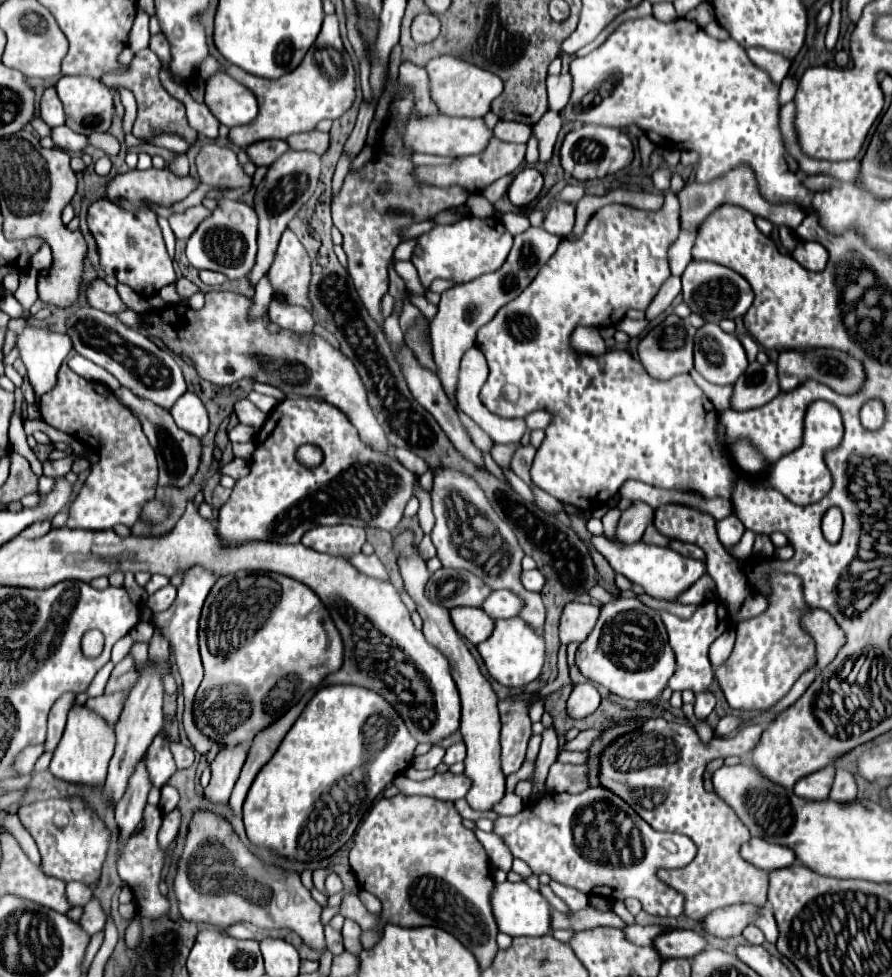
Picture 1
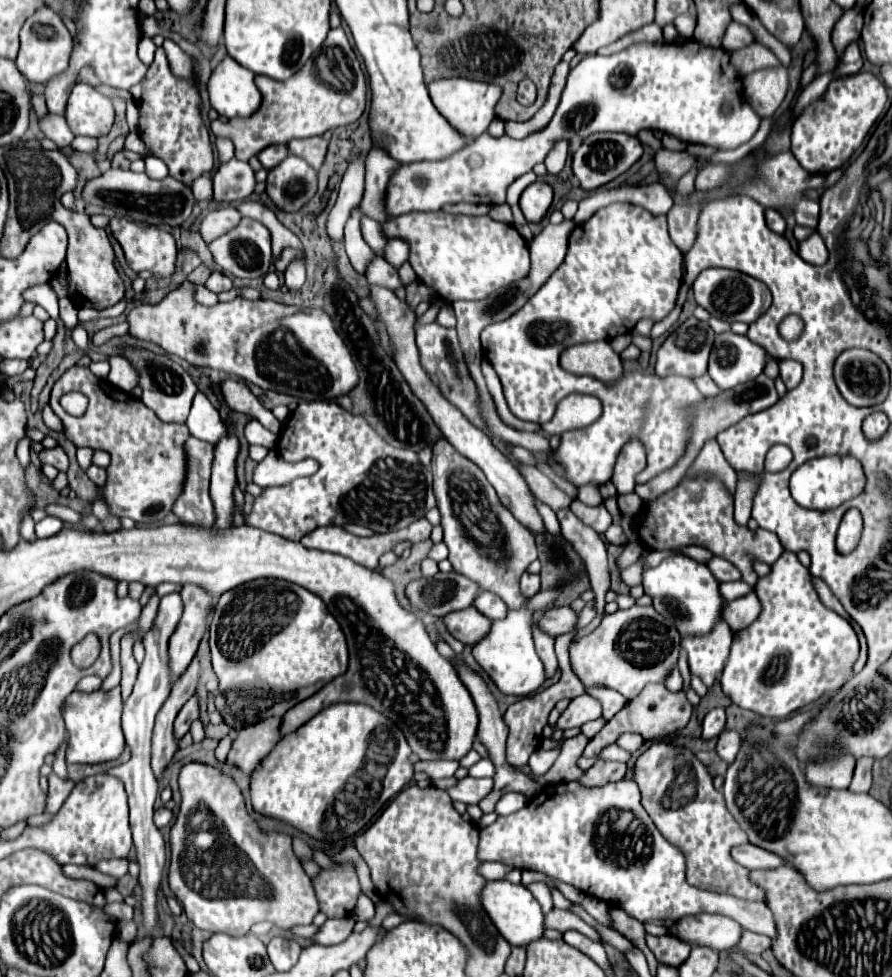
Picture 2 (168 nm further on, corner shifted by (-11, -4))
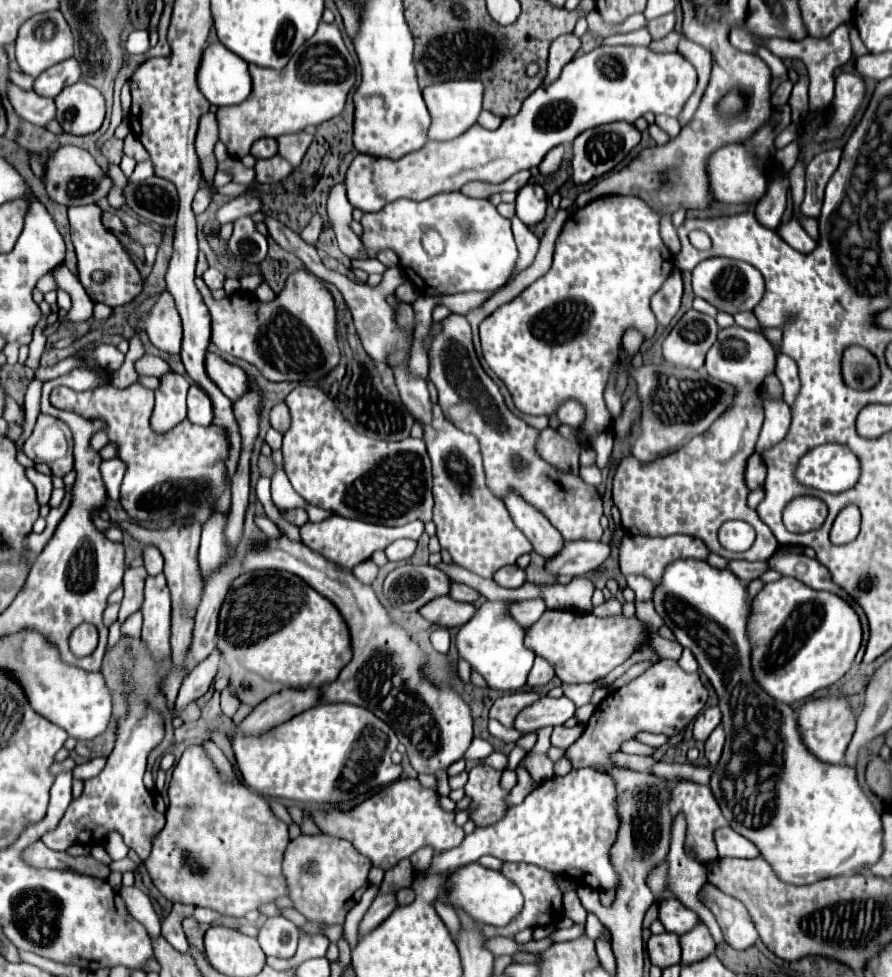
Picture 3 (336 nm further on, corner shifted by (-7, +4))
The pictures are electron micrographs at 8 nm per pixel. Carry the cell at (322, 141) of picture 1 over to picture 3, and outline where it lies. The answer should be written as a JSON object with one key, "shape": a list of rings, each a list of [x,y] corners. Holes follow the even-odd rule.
{"shape":[[[300,131],[294,135],[280,135],[276,141],[278,141],[278,155],[284,157],[286,161],[290,161],[294,167],[298,167],[306,149],[310,147],[312,135]]]}

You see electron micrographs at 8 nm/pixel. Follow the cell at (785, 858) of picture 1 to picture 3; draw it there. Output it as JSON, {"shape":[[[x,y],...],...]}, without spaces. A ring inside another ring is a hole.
{"shape":[[[722,827],[714,831],[714,841],[718,849],[718,857],[742,857],[754,859],[758,857],[758,849],[732,827]]]}

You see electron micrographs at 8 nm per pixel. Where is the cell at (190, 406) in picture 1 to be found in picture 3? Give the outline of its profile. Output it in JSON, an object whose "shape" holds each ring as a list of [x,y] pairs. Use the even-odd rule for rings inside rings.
{"shape":[[[190,383],[188,389],[188,419],[198,425],[210,425],[214,419],[210,397],[206,397],[206,391],[194,383]]]}

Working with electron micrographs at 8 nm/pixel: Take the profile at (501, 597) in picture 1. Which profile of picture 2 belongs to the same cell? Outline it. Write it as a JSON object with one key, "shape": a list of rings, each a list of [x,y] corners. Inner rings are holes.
{"shape":[[[486,591],[478,595],[474,607],[476,607],[480,613],[484,613],[486,617],[490,617],[490,619],[502,619],[502,617],[506,617],[506,613],[508,613],[506,603],[504,603],[498,595],[486,593]]]}

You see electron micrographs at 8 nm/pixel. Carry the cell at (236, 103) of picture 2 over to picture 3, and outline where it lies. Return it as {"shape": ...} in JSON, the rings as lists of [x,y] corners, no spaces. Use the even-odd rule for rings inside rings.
{"shape":[[[222,43],[208,45],[198,69],[198,89],[216,107],[242,103],[252,91],[248,63]]]}

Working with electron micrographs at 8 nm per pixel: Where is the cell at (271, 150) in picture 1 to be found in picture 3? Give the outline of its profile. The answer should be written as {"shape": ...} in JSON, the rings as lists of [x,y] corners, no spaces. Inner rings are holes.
{"shape":[[[258,139],[258,141],[252,145],[250,155],[254,155],[256,159],[270,159],[270,157],[276,155],[276,151],[278,151],[276,139]]]}

